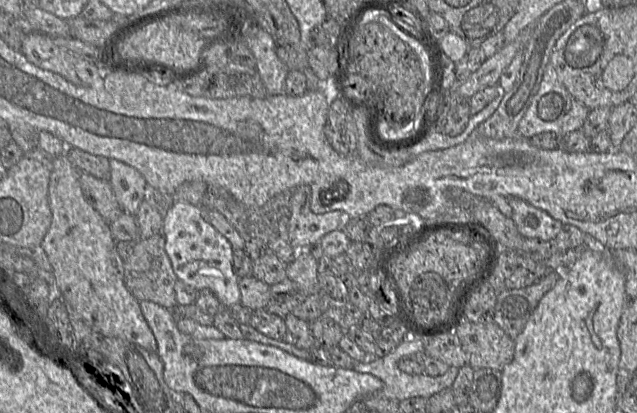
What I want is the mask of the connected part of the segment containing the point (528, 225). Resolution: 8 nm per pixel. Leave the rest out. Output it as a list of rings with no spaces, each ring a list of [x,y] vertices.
[[[507,197],[512,207],[512,219],[524,238],[553,241],[563,223],[554,219],[546,211],[517,197]]]

